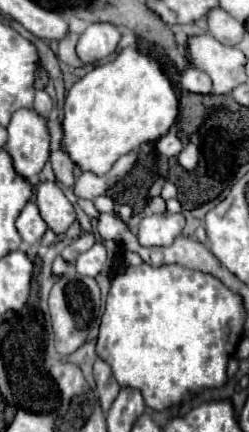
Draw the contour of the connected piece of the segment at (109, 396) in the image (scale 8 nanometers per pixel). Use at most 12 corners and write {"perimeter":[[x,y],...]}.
{"perimeter":[[97,360],[93,376],[103,412],[119,396],[119,384],[107,362]]}

